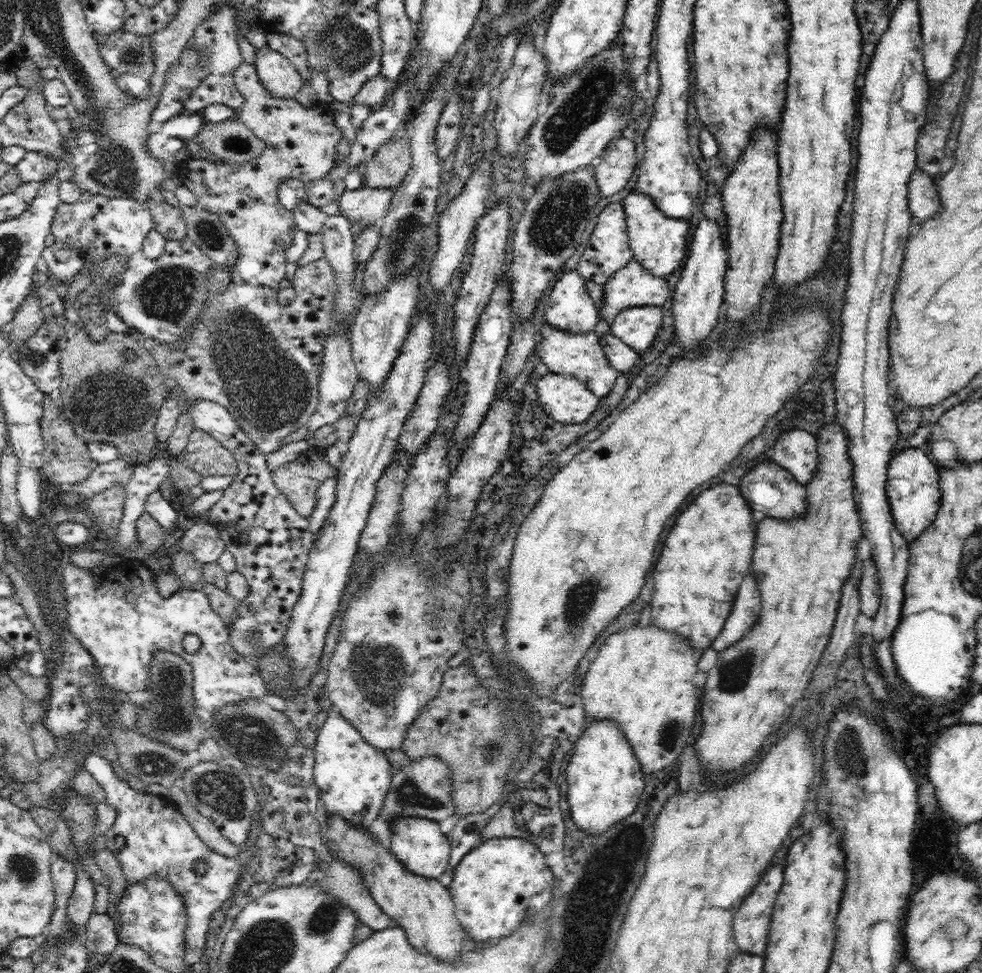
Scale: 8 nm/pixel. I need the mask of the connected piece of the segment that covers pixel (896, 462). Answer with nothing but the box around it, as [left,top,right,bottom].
[885,448,941,543]

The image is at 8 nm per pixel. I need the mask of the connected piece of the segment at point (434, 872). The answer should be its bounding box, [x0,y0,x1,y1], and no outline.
[388,815,451,879]

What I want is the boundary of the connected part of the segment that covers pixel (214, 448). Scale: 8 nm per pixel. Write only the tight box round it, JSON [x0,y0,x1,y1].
[184,427,237,476]

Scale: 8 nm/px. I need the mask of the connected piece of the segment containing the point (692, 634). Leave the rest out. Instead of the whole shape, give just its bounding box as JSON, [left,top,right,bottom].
[651,482,756,653]

